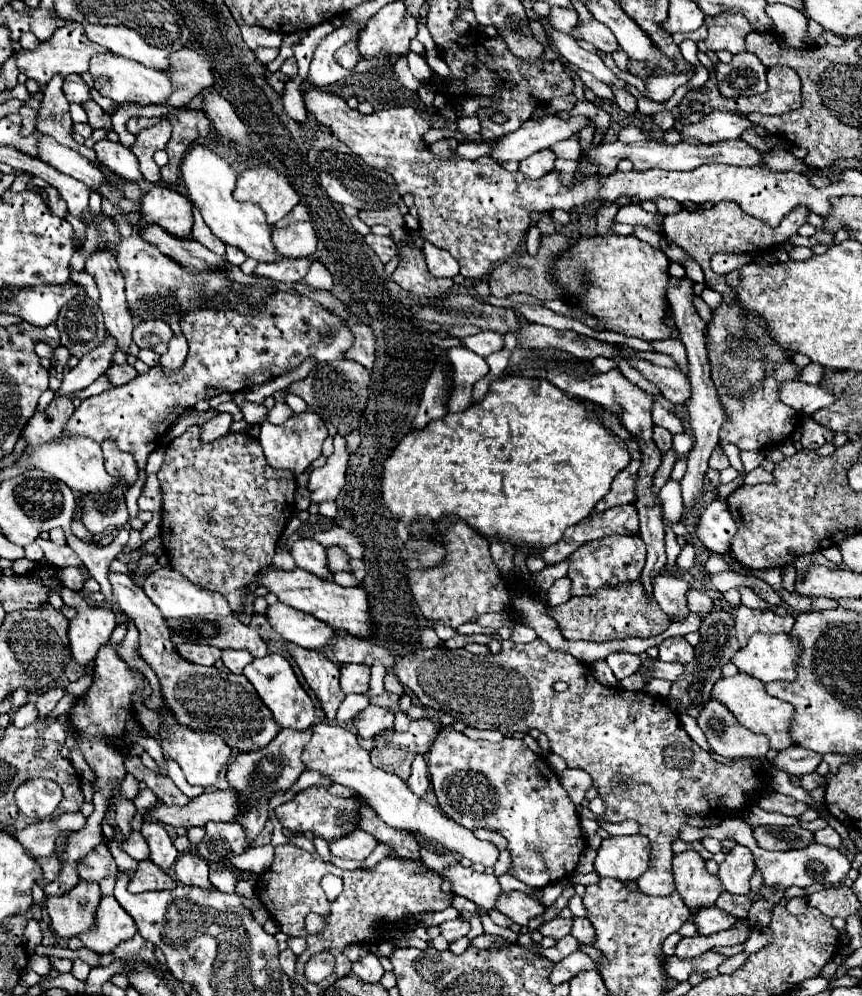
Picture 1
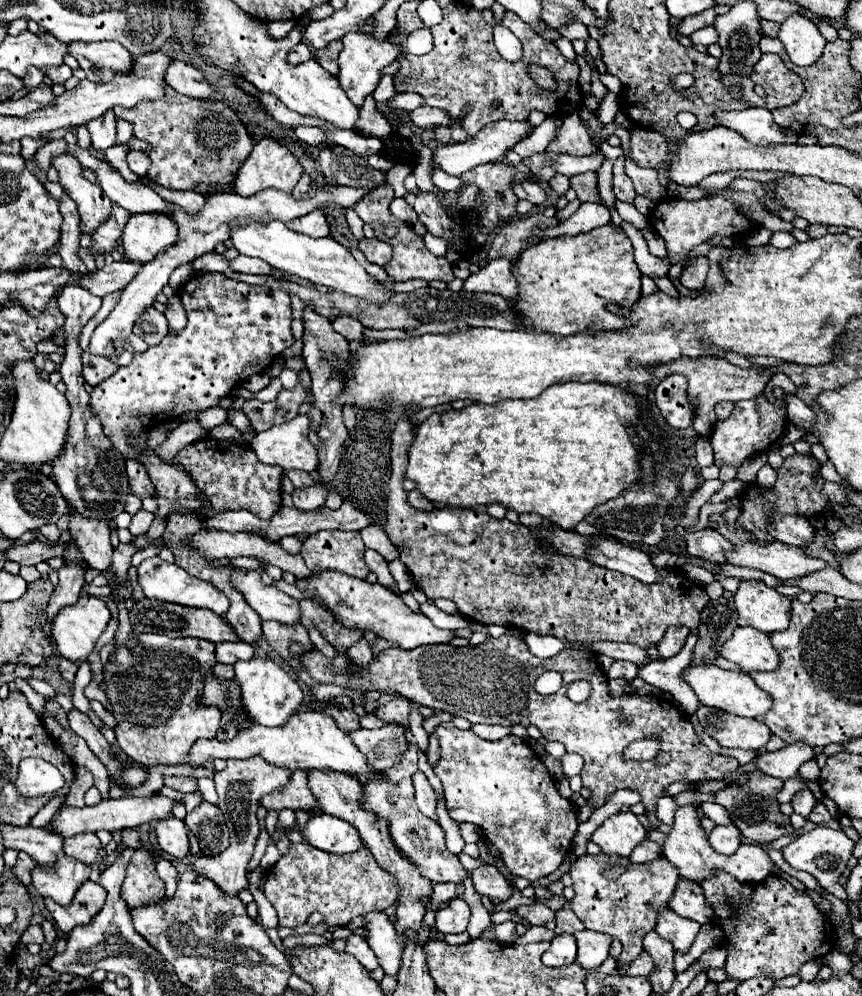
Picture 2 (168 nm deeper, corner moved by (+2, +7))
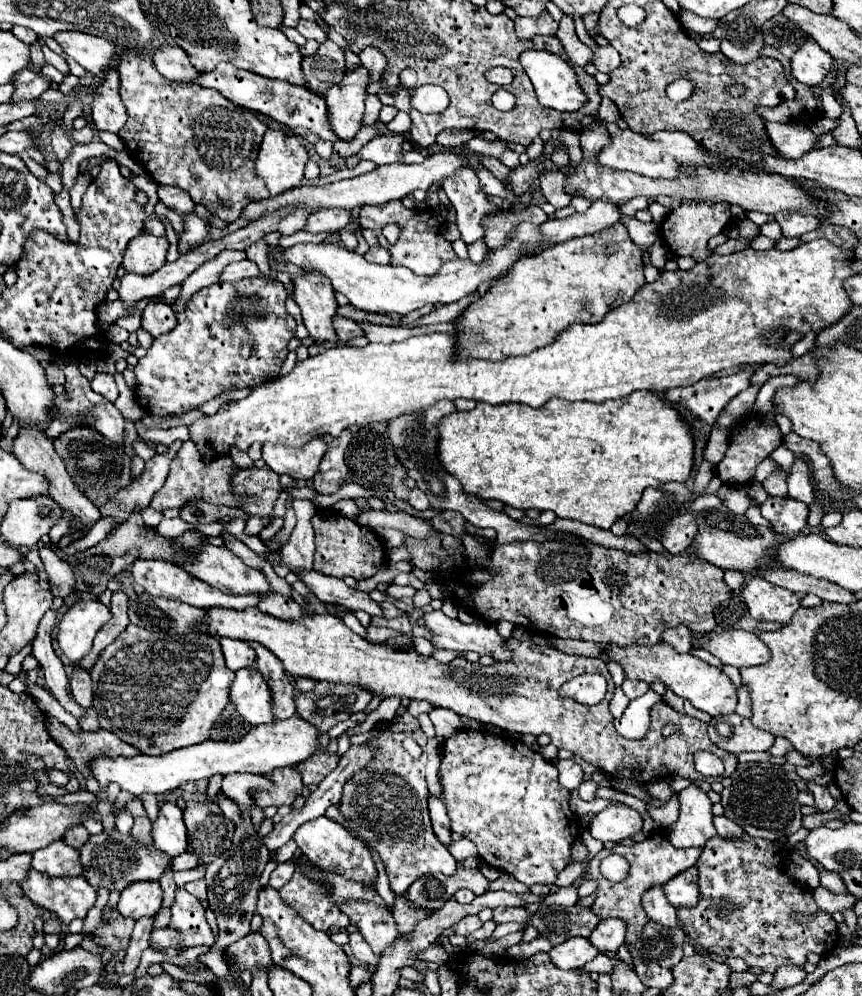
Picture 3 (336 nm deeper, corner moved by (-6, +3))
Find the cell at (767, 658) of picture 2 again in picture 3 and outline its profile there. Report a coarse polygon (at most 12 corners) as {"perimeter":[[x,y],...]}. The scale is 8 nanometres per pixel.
{"perimeter":[[743,630],[693,632],[693,642],[737,668],[765,664],[769,648]]}

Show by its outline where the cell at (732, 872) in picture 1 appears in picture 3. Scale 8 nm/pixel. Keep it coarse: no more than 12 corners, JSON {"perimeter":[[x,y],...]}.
{"perimeter":[[727,816],[713,818],[719,836],[739,838],[743,828]]}

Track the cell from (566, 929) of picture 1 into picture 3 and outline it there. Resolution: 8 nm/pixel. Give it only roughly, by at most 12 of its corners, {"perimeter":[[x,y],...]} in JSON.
{"perimeter":[[495,908],[493,922],[529,922],[525,908]]}

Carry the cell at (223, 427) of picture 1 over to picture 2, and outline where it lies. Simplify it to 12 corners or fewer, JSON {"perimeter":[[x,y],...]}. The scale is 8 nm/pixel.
{"perimeter":[[199,420],[183,422],[157,448],[157,456],[173,460],[181,448],[209,432]]}

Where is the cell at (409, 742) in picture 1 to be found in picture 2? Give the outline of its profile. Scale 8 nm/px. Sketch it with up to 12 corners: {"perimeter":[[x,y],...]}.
{"perimeter":[[389,722],[349,736],[377,770],[401,762],[409,726]]}

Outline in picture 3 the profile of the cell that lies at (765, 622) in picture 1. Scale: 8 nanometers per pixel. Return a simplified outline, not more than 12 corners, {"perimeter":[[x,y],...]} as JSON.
{"perimeter":[[759,576],[743,586],[755,620],[787,624],[799,608],[797,594]]}

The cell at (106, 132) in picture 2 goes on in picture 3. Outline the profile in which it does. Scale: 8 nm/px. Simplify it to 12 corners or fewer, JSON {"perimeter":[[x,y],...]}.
{"perimeter":[[109,68],[95,88],[91,118],[117,134],[127,122],[119,72]]}

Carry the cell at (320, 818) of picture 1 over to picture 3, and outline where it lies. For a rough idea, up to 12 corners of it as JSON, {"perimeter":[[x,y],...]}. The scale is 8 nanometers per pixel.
{"perimeter":[[295,768],[269,772],[273,788],[257,792],[261,808],[293,804],[303,792]]}

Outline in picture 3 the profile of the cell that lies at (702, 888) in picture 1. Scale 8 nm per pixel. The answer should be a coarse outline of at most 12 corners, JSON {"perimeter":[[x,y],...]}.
{"perimeter":[[693,784],[681,790],[669,828],[675,848],[703,846],[717,834],[711,800]]}

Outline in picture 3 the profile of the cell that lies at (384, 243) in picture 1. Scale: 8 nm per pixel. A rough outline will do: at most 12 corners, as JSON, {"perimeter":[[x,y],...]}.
{"perimeter":[[377,244],[365,252],[373,264],[389,264],[389,252]]}

